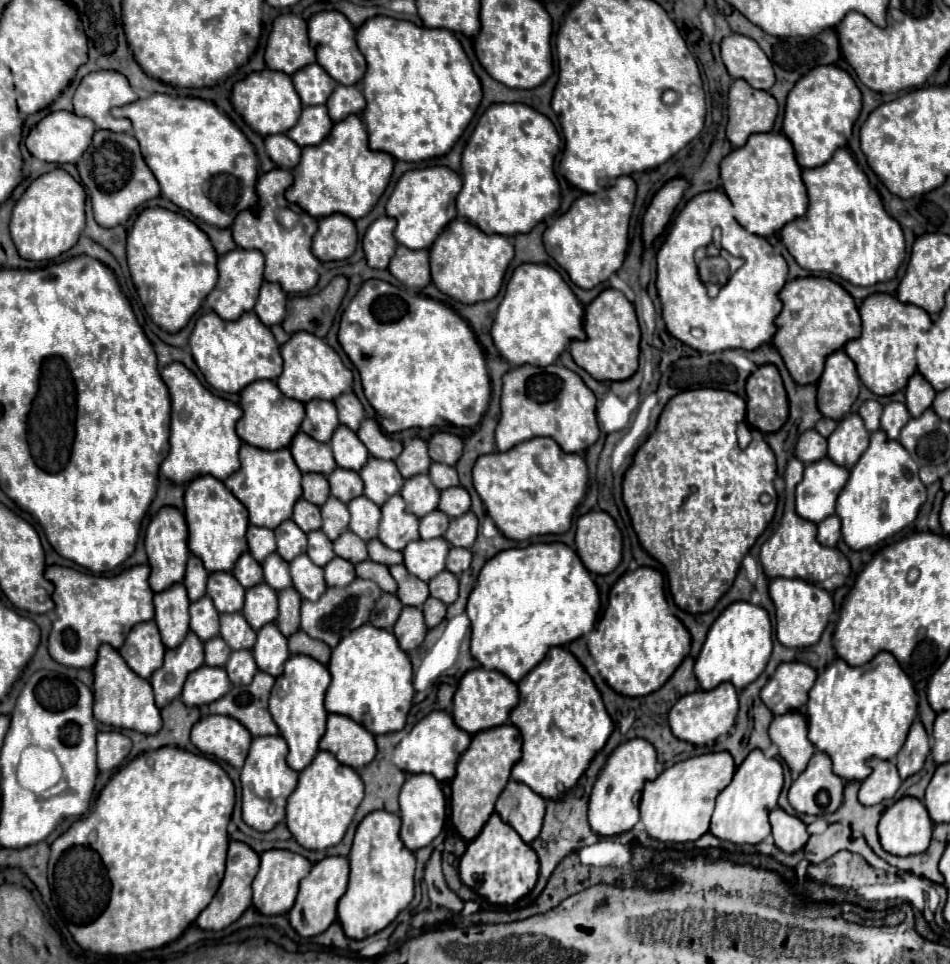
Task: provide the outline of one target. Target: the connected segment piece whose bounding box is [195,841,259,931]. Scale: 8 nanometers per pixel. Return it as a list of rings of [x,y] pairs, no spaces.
[[[231,841],[229,843],[229,855],[227,855],[227,871],[225,877],[213,897],[213,901],[201,911],[201,915],[197,917],[197,925],[201,929],[211,929],[211,931],[219,931],[229,927],[233,921],[237,921],[243,911],[251,905],[251,881],[259,871],[259,855],[241,841]]]

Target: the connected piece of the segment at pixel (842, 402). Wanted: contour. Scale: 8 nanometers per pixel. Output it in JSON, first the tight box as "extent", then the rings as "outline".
{"extent":[817,349,859,419],"outline":[[[843,349],[835,351],[825,361],[825,371],[817,383],[817,405],[825,417],[839,419],[849,413],[859,395],[859,377],[855,363]]]}

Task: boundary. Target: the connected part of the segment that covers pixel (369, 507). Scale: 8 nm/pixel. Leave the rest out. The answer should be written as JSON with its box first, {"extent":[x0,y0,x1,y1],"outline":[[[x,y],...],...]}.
{"extent":[347,495,381,541],"outline":[[[365,495],[351,499],[351,503],[347,503],[349,513],[351,513],[351,523],[349,529],[353,533],[357,533],[363,541],[375,539],[377,537],[377,525],[381,521],[381,509],[367,499]]]}

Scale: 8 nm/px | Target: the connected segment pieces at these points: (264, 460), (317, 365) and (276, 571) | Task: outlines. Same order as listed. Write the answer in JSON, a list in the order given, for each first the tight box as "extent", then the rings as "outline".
[{"extent":[223,443,301,529],"outline":[[[243,443],[239,449],[239,459],[241,469],[223,481],[225,487],[247,507],[249,521],[253,525],[275,529],[291,517],[293,505],[301,497],[301,471],[291,451],[287,447],[279,451],[263,451],[259,447]]]},{"extent":[277,331,353,403],"outline":[[[297,331],[295,335],[291,335],[289,341],[281,347],[281,357],[283,357],[283,373],[277,379],[277,385],[287,397],[297,399],[301,403],[307,403],[311,399],[333,401],[343,391],[349,391],[353,383],[353,375],[343,365],[339,353],[333,347],[329,347],[323,339],[307,331]]]},{"extent":[263,553,291,591],"outline":[[[271,553],[263,561],[263,573],[265,573],[265,583],[269,583],[275,591],[291,587],[289,563],[285,559],[279,559],[279,553]]]}]

